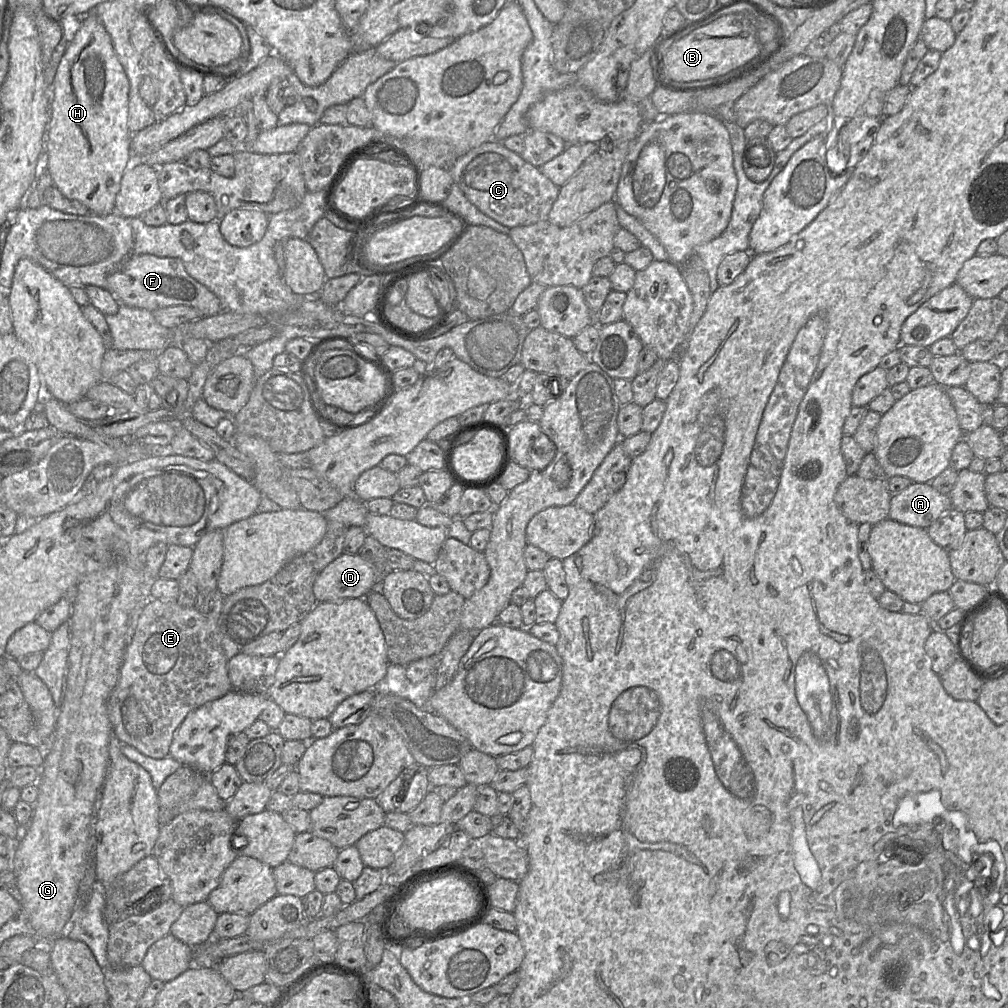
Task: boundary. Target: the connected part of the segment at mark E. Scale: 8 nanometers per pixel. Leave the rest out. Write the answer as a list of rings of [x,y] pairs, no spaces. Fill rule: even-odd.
[[[156,599],[144,608],[126,647],[118,681],[107,701],[112,732],[121,744],[131,745],[151,758],[168,757],[174,732],[187,714],[232,690],[222,635],[219,619],[211,619],[194,607],[184,608],[176,601]]]

